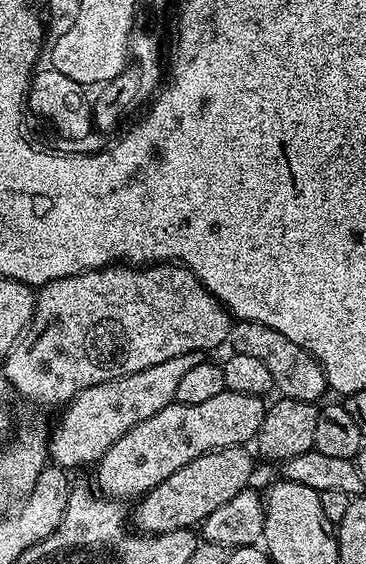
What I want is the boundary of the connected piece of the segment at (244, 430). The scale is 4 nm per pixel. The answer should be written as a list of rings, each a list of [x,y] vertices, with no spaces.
[[[227,390],[207,402],[174,402],[146,418],[146,422],[138,422],[138,426],[126,430],[126,434],[122,434],[122,438],[102,454],[94,468],[95,487],[108,498],[139,498],[158,486],[158,482],[170,478],[174,470],[182,470],[186,462],[194,462],[194,458],[202,454],[213,452],[215,448],[247,445],[255,441],[256,431],[262,426],[266,411],[264,403],[259,396]]]

